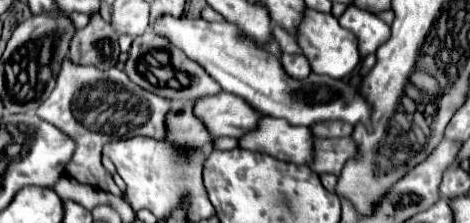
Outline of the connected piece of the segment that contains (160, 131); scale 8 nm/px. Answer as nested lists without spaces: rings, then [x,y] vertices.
[[[64,57],[62,69],[56,77],[56,87],[52,95],[36,109],[36,115],[54,127],[62,129],[74,143],[74,155],[66,163],[66,173],[80,183],[110,191],[112,195],[122,195],[110,173],[104,169],[100,155],[102,147],[110,141],[146,135],[154,139],[164,139],[164,117],[170,111],[170,101],[146,91],[128,79],[128,75],[114,67],[114,75],[94,67],[94,65],[74,65],[70,57]]]

